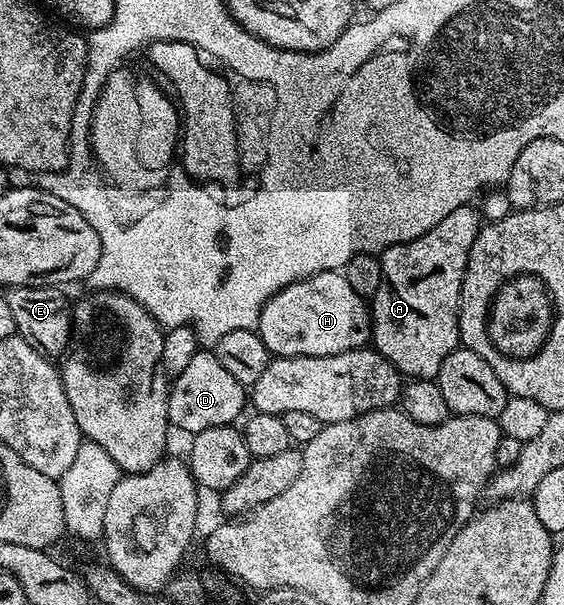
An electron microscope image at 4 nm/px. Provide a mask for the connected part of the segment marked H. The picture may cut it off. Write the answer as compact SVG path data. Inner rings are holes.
M323 271L274 293L274 297L266 301L255 330L262 337L269 356L281 359L326 357L368 347L372 316L369 304L350 289L343 273Z

